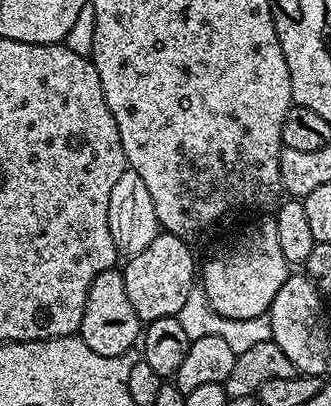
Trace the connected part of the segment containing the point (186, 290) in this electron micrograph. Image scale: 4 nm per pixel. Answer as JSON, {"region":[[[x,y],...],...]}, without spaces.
{"region":[[[160,231],[159,236],[153,238],[153,242],[149,242],[149,246],[145,246],[145,250],[141,250],[141,254],[130,257],[124,263],[127,265],[122,265],[125,291],[129,293],[129,302],[133,302],[133,310],[137,310],[140,321],[150,322],[157,318],[178,316],[181,306],[185,306],[189,294],[197,287],[197,260],[195,264],[195,256],[187,244],[190,243],[182,236]]]}

